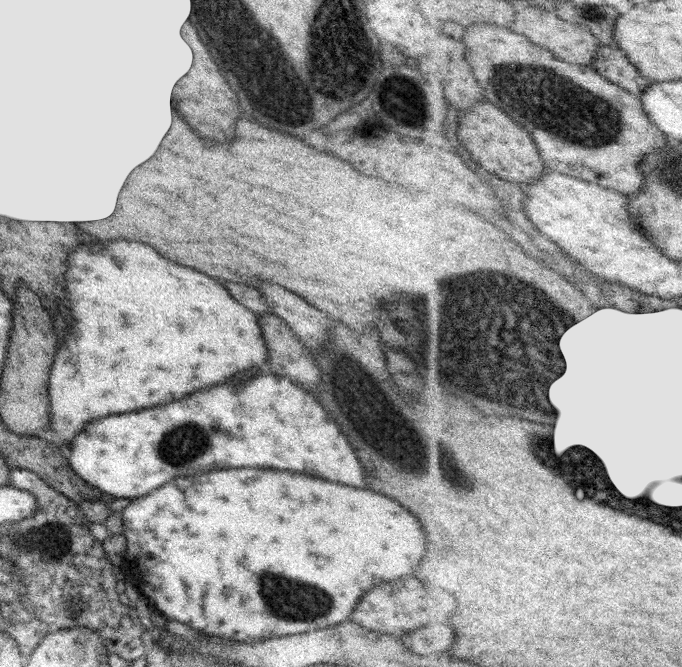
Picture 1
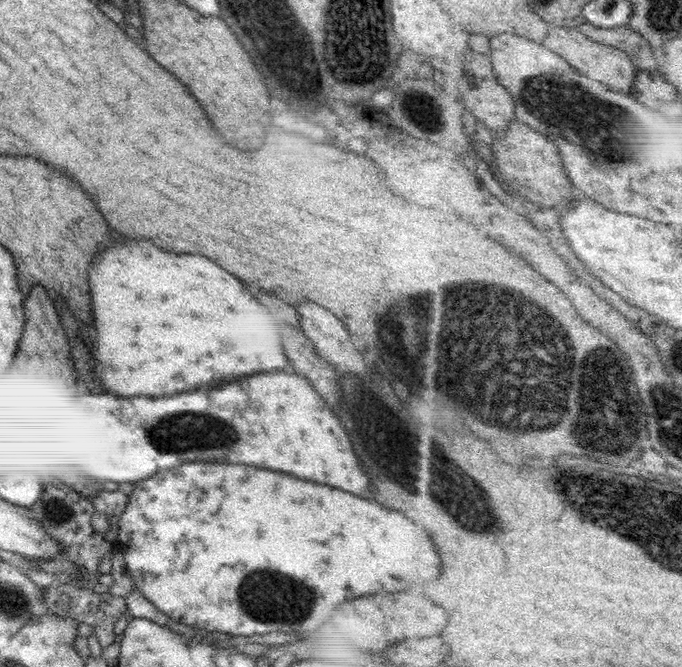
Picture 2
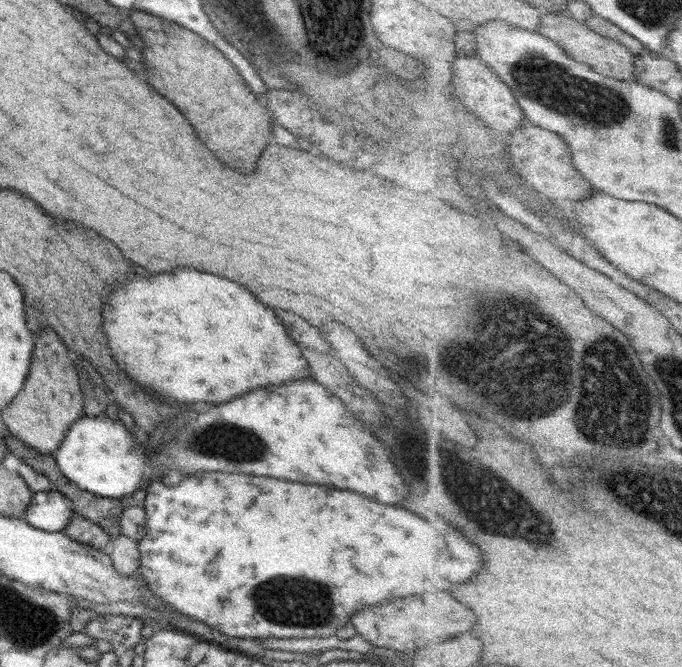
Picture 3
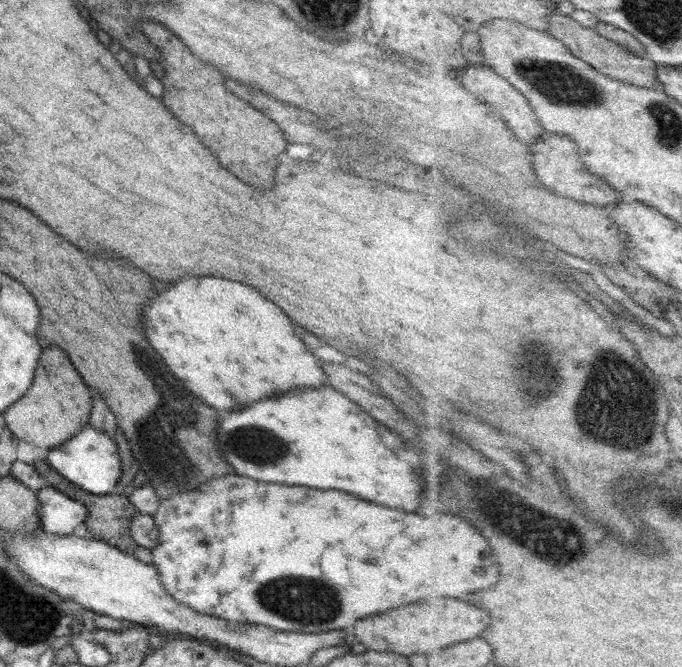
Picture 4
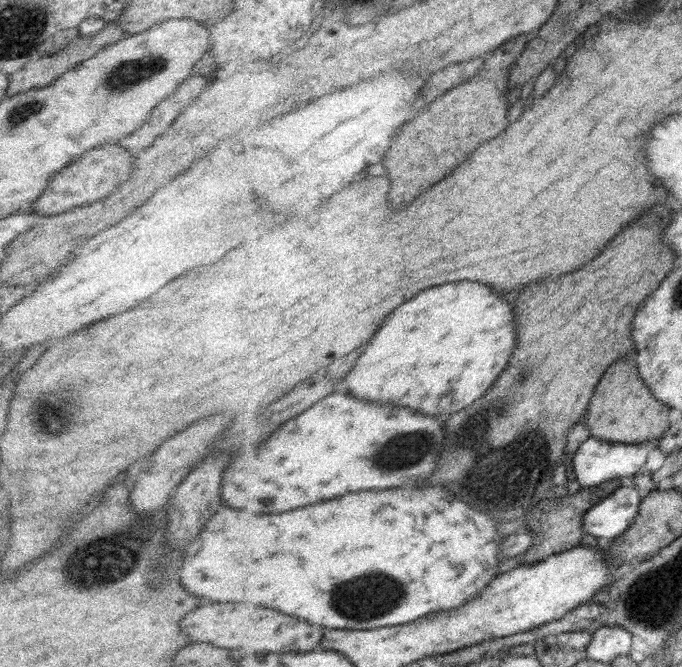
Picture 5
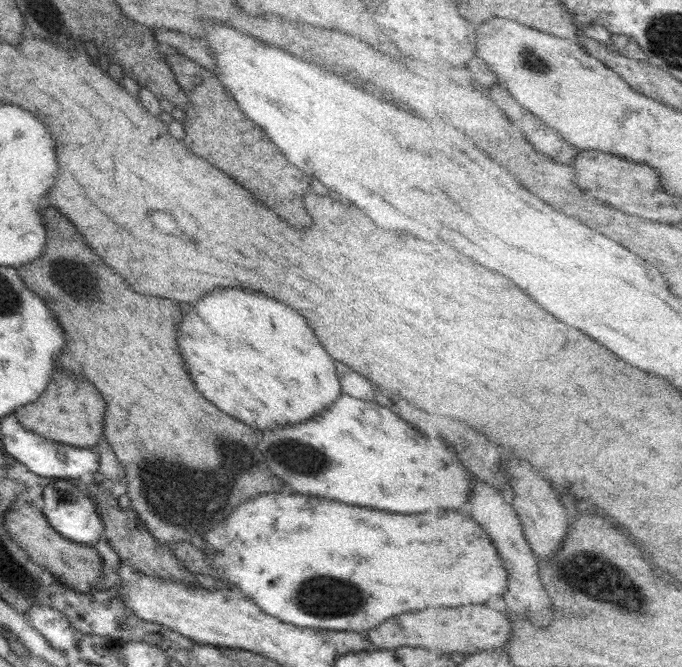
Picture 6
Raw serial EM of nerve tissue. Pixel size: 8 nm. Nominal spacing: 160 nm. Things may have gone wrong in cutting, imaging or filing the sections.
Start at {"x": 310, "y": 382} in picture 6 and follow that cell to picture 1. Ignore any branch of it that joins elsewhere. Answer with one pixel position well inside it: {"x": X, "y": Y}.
{"x": 145, "y": 333}

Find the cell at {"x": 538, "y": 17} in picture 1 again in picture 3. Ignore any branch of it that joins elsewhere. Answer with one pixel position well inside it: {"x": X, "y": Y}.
{"x": 604, "y": 54}

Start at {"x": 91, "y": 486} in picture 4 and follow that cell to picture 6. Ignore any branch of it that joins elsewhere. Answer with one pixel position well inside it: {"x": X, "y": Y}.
{"x": 42, "y": 457}

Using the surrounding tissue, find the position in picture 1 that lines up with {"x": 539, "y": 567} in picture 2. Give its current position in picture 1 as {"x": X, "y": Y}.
{"x": 555, "y": 552}

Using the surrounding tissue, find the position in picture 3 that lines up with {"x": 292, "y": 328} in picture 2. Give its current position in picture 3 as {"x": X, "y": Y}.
{"x": 292, "y": 331}

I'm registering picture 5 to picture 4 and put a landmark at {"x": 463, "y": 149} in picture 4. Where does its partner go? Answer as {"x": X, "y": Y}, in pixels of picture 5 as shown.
{"x": 218, "y": 149}

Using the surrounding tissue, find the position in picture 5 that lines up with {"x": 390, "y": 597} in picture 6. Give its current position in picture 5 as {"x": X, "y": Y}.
{"x": 291, "y": 597}

